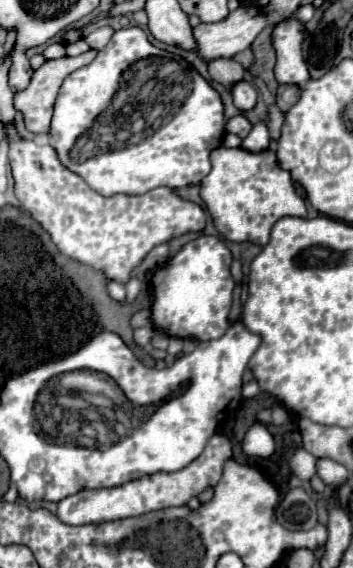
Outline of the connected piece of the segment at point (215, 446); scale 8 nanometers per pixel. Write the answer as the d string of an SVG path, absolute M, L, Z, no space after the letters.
M214 435L204 453L192 461L188 467L174 473L156 473L148 477L140 477L126 485L118 485L112 489L82 489L58 503L58 519L68 525L88 525L88 523L104 523L118 521L124 517L138 517L150 511L166 509L166 507L182 507L190 497L200 495L206 487L214 487L222 475L222 465L232 457L232 443L226 435Z

